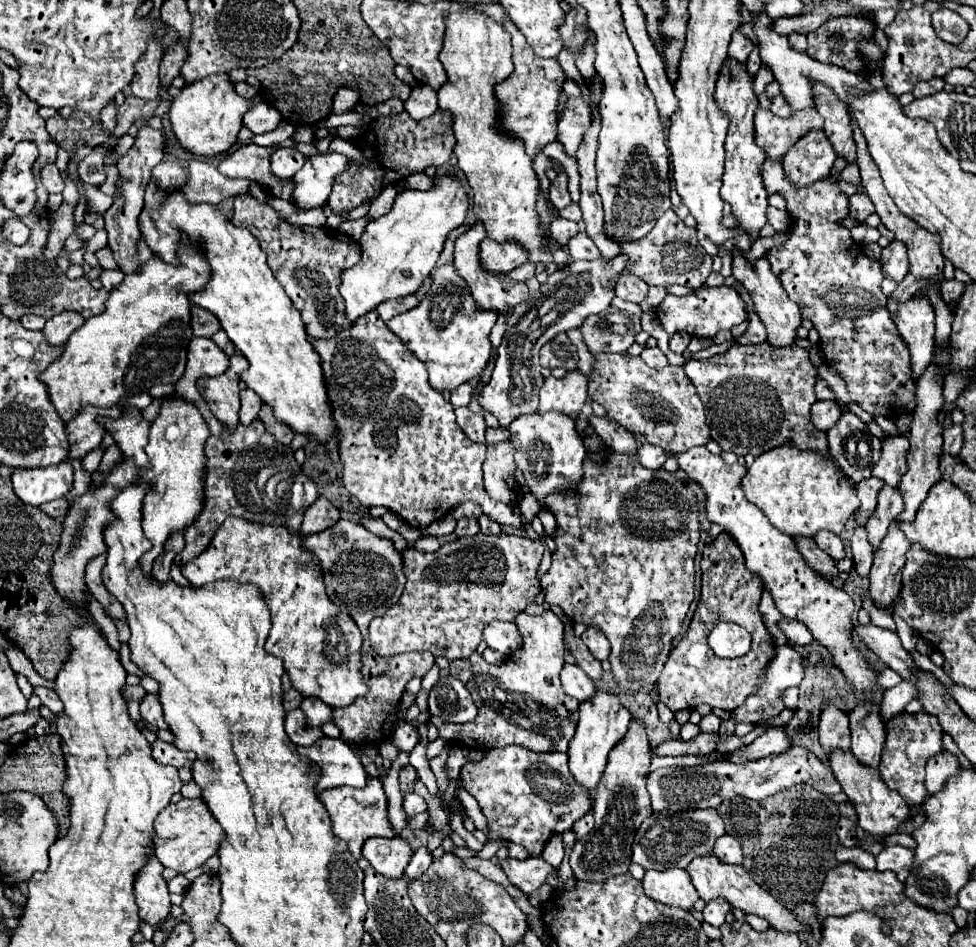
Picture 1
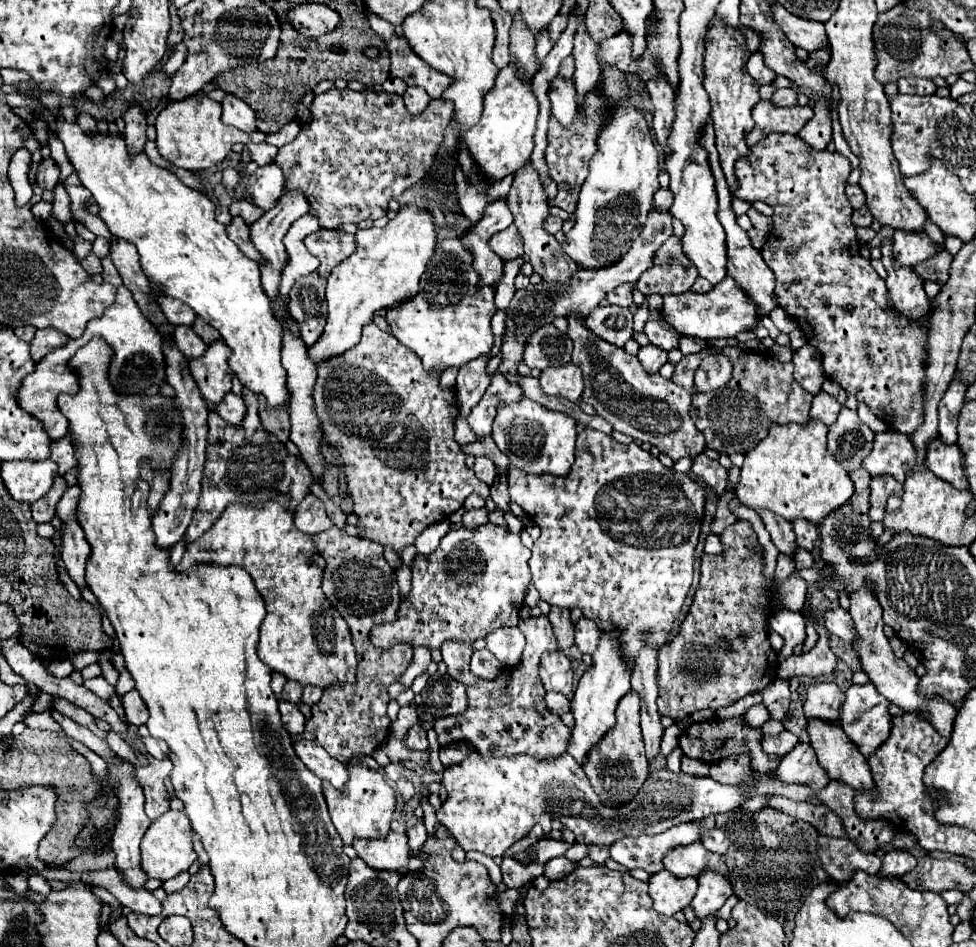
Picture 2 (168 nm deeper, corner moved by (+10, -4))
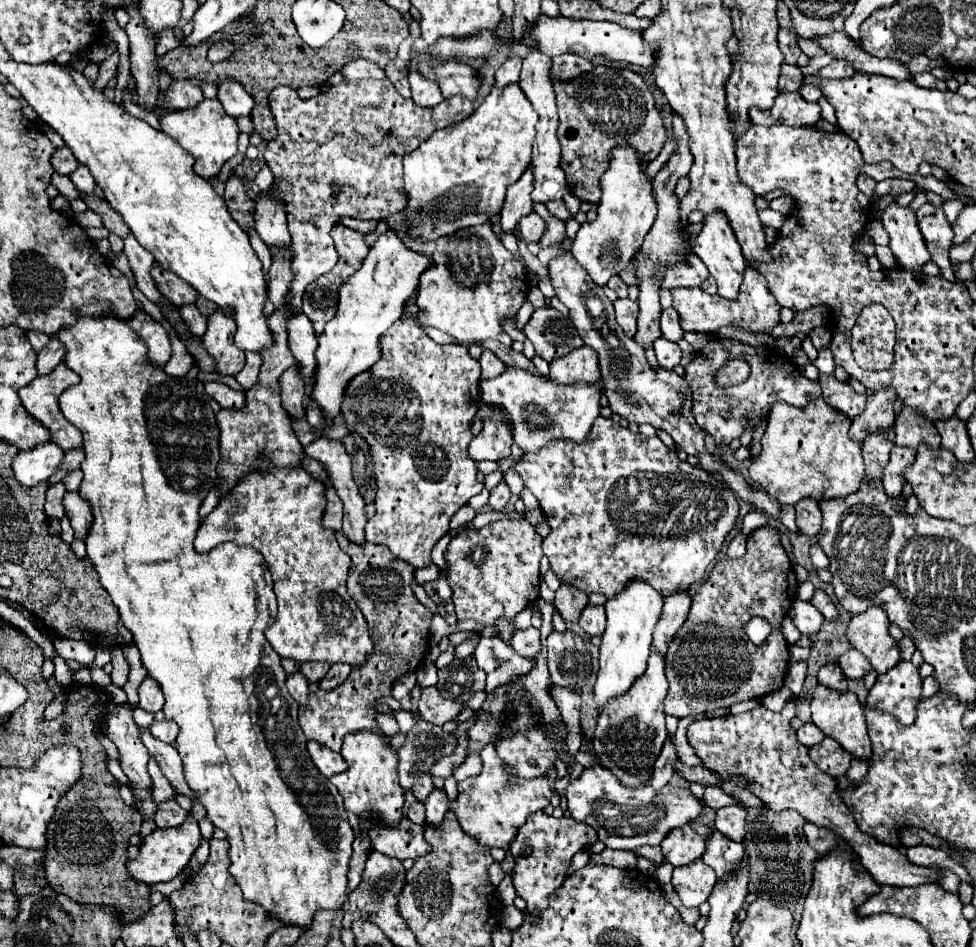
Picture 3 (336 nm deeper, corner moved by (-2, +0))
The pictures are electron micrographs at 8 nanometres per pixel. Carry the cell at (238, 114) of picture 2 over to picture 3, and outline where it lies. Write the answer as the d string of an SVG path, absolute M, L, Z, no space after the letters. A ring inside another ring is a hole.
M238 82L218 84L218 100L222 102L224 110L234 118L250 116L256 104L254 98L242 86L238 86Z

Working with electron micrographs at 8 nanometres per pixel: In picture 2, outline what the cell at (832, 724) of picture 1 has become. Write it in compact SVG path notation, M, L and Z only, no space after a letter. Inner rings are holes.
M828 682L812 684L804 700L804 714L806 718L838 720L840 704L842 704L842 692L836 684L828 684Z

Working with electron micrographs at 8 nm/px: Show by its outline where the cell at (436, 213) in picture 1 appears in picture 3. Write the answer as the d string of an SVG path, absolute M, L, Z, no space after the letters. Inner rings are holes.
M388 230L378 236L362 266L340 286L340 300L336 316L326 324L326 330L318 336L318 384L314 388L314 400L332 418L340 414L340 402L346 382L368 370L378 358L378 338L400 316L406 300L416 292L418 278L424 270L432 268L434 260L426 254L412 252L404 246L396 230Z

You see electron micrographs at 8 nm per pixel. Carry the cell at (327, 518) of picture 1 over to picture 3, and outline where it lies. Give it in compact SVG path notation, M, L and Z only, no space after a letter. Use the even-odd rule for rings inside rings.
M330 484L326 486L326 500L328 504L322 516L322 526L330 530L340 530L342 528L342 502Z

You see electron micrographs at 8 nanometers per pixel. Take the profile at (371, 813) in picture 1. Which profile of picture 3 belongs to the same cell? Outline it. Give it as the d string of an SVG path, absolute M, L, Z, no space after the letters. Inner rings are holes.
M348 734L344 738L340 754L348 762L348 770L330 778L344 798L344 808L360 818L374 818L380 826L398 826L402 820L402 808L406 802L404 790L398 784L396 764L398 756L390 744L382 742L376 734Z

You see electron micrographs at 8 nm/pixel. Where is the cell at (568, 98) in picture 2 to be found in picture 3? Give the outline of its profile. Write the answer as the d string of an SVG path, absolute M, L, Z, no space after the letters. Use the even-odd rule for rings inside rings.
M562 56L562 58L552 58L552 76L560 78L562 82L570 82L572 78L578 78L586 72L590 72L594 66L586 58L578 56Z

